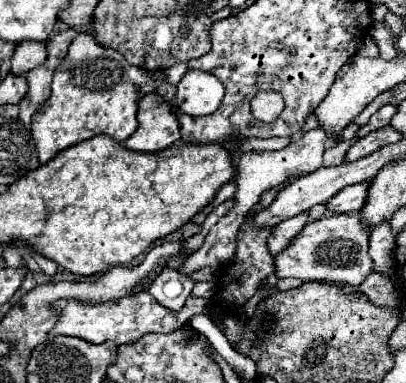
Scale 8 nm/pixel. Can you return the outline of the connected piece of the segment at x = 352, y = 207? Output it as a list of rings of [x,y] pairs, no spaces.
[[[349,185],[343,187],[343,191],[339,191],[335,197],[331,197],[325,207],[331,213],[343,215],[343,213],[353,213],[359,211],[363,207],[363,197],[367,197],[367,185]]]

